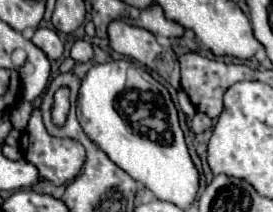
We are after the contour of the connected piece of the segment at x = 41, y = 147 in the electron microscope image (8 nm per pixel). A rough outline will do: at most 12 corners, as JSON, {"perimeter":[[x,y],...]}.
{"perimeter":[[33,110],[21,132],[21,152],[43,180],[71,182],[85,148],[51,136]]}

